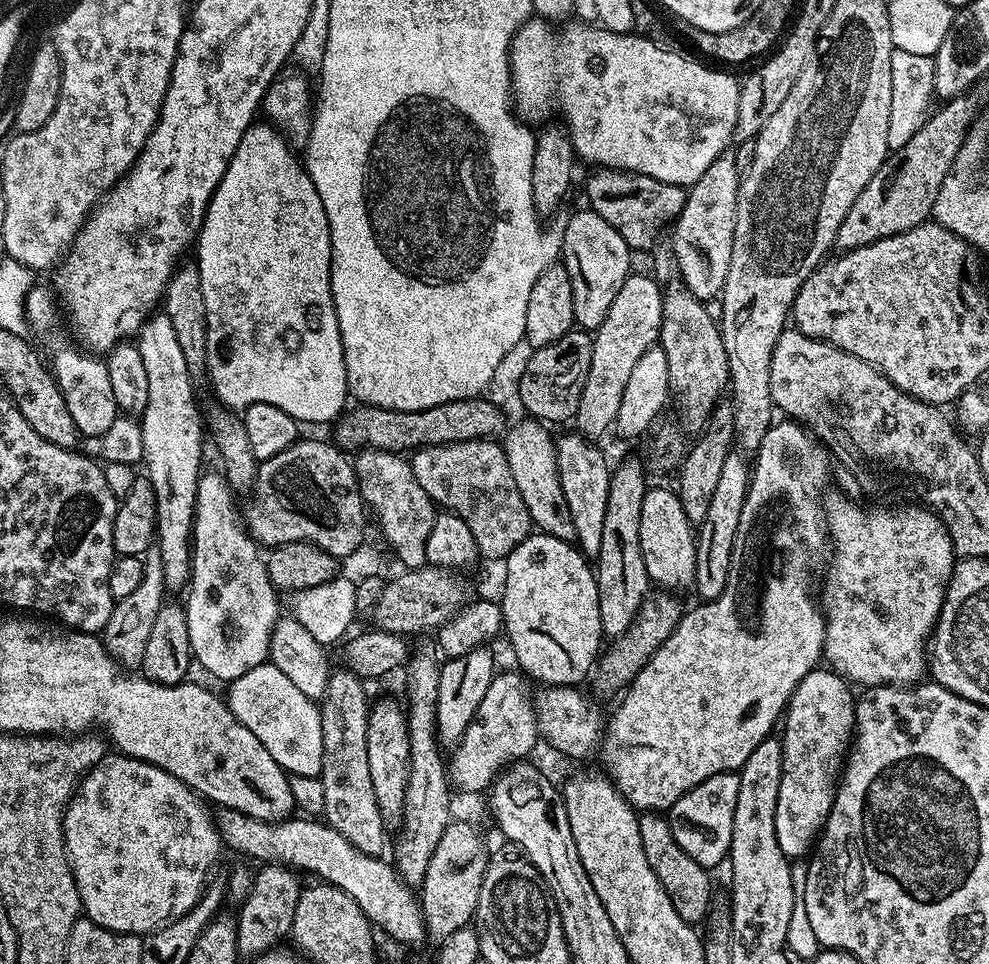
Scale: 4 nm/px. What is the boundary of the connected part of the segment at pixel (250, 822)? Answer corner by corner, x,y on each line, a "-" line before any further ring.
221,807
215,809
214,819
221,841
227,847
229,844
234,851
253,856
264,864
283,864
300,874
309,872
316,876
312,878
317,881
332,884
350,894
350,898
358,902
368,921
379,931
381,928
386,935
393,936
398,943
425,943
423,910
420,908
417,893
404,883
404,879
389,861
387,864
387,859
362,854
326,822
316,818
289,818
269,822
256,820
245,812

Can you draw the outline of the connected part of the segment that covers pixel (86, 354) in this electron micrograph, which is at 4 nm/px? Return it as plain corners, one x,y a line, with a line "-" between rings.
64,340
53,342
52,360
50,359
51,374
60,387
66,409
69,410
79,435
81,437
103,436
118,415
114,390
110,386
108,365
99,355
69,344

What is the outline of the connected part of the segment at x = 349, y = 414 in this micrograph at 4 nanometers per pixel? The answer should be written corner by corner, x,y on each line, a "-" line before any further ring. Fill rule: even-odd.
483,395
465,400
442,402
426,410
386,410
352,406
335,421
335,443
345,453
355,454
366,448
377,448
387,452
411,453
418,448
431,448
433,444
457,444
467,440
496,440
505,435
510,420
492,400

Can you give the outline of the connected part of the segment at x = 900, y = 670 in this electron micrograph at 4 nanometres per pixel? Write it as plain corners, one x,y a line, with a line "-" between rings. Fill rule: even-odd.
836,494
835,497
831,501
830,499
826,504
826,536
830,541
830,548
832,544
832,569
828,572
828,601
823,601
822,608
825,618
824,625
824,654
823,659
827,661
830,665
831,671
836,672
840,676
843,676
845,680
851,682
853,685
856,684
864,684
860,686
879,686
881,684
895,684
897,686
911,686
917,682
923,681
926,676
926,669
930,664
930,656
926,649
930,644
930,637
936,627
936,620
940,616
940,611
942,610
942,606
944,605
944,593
948,591
948,583
950,582
950,578
952,577
952,568
957,562
957,554
955,550
952,549
952,539
950,538
950,534
946,530
946,526
943,522
940,521
939,516
936,515
935,512
932,511
931,508
927,506
921,506
919,503
911,502
912,504
908,504
905,508
863,508
863,503
857,502
855,500
850,500
847,497

